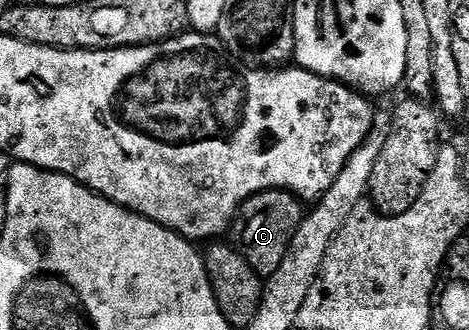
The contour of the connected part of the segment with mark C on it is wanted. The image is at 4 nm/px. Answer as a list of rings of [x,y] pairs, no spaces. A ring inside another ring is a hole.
[[[275,189],[259,191],[238,208],[232,224],[232,245],[258,275],[268,277],[280,269],[284,253],[288,253],[288,245],[292,245],[292,237],[296,237],[296,229],[300,229],[304,218],[301,202],[303,200],[295,192]]]

